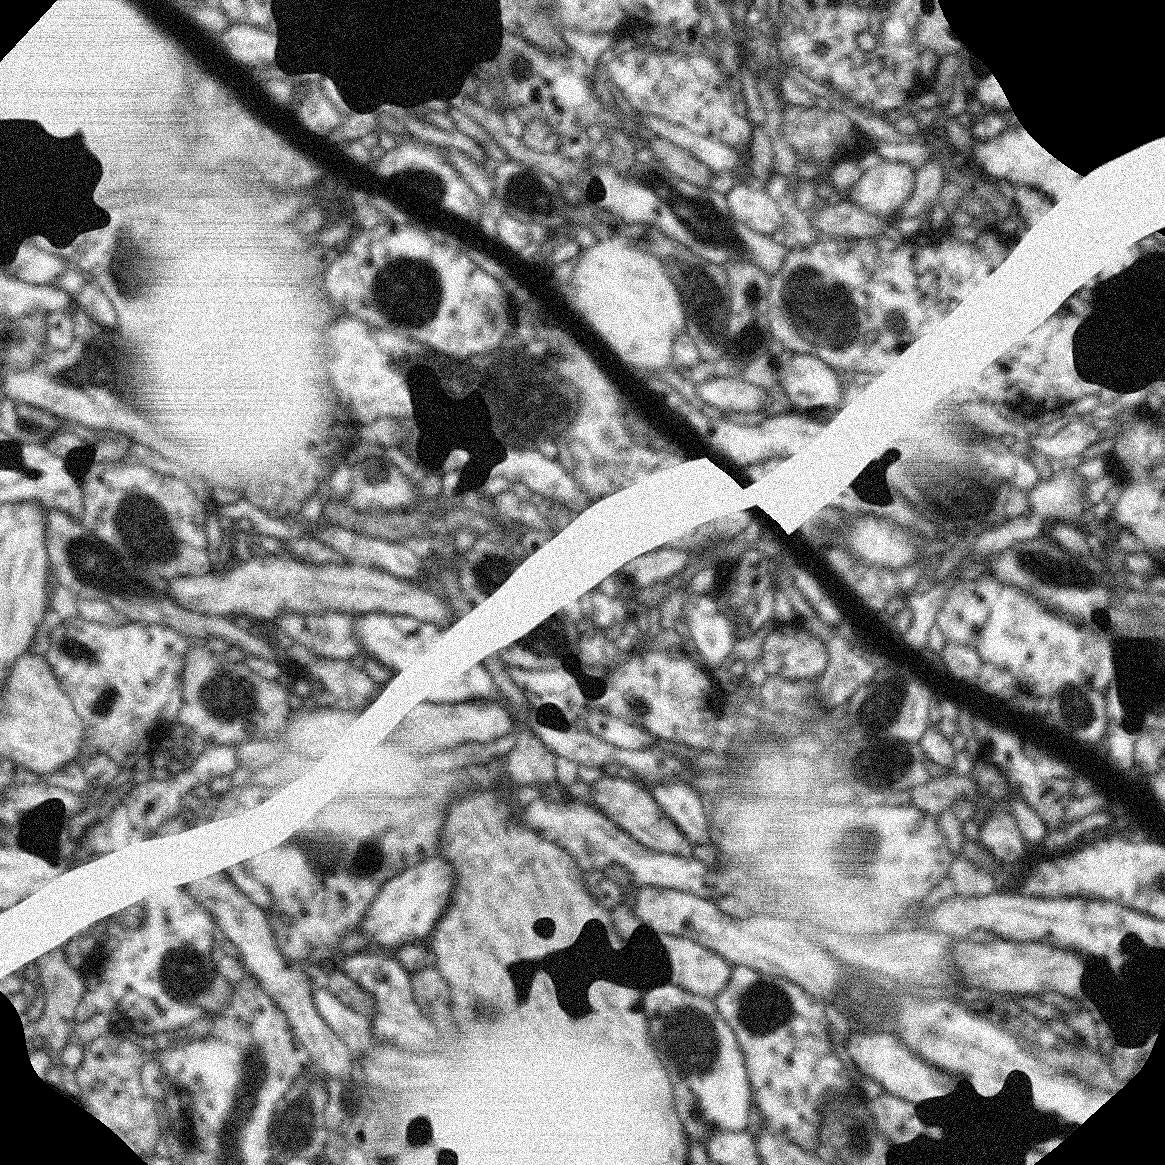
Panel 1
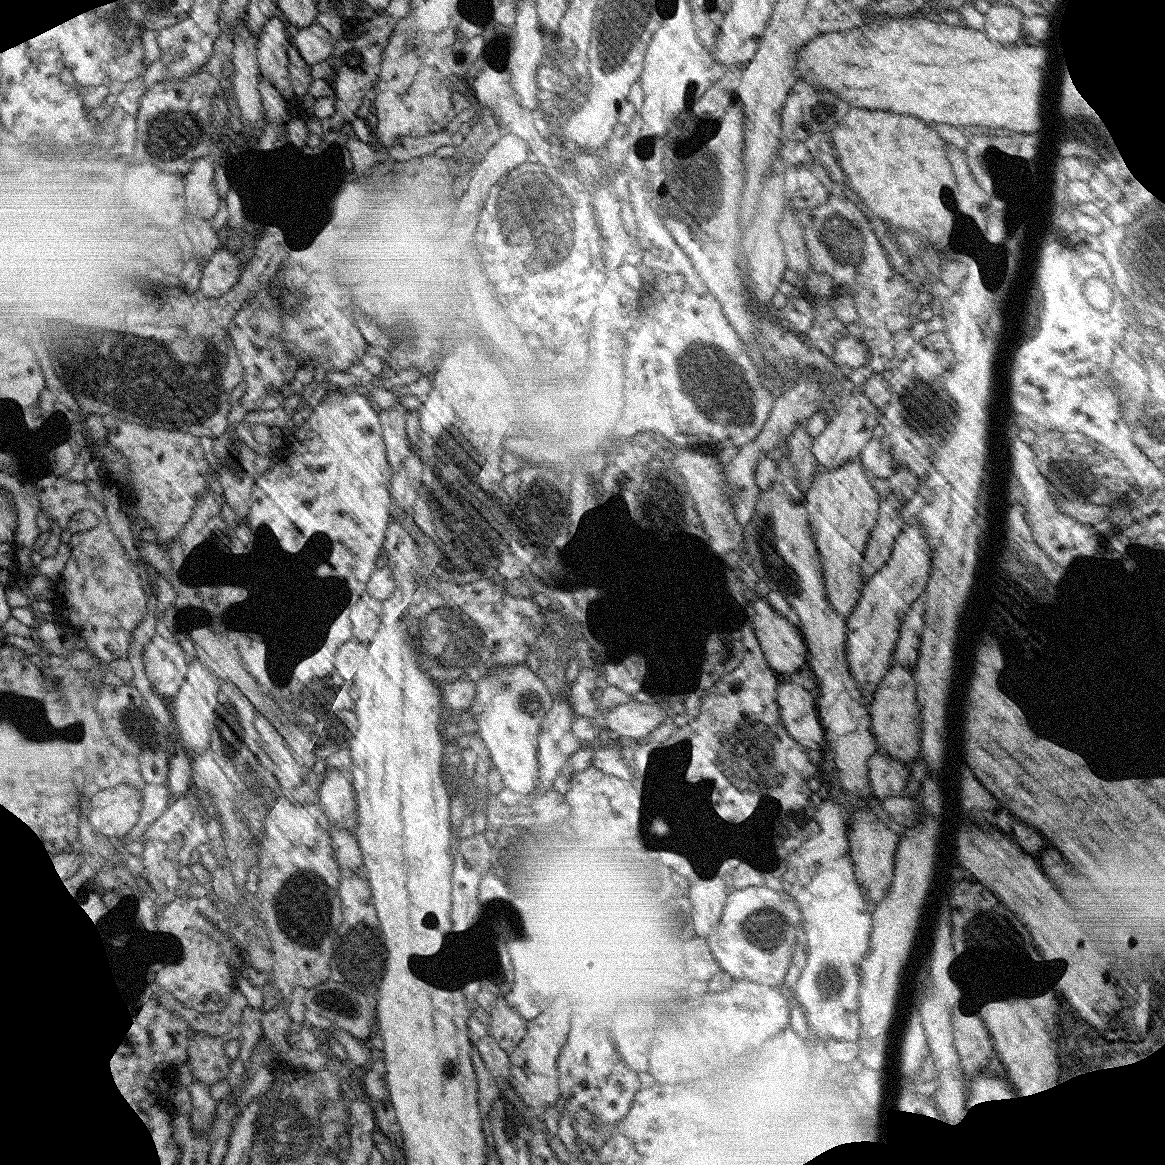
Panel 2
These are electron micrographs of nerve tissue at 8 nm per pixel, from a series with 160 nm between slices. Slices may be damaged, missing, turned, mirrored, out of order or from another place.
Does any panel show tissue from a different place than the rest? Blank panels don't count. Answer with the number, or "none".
none

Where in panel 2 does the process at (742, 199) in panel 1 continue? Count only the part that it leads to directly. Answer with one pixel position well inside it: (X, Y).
(194, 703)

